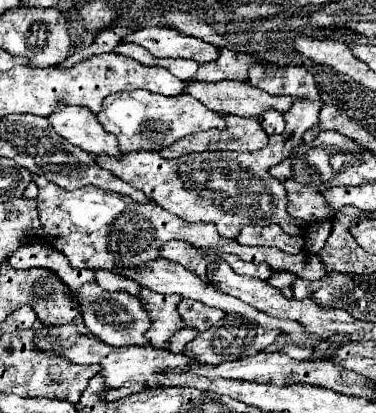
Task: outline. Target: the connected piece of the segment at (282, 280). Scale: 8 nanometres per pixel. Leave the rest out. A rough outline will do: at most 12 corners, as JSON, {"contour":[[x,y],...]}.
{"contour":[[272,273],[268,281],[292,297],[294,273]]}

